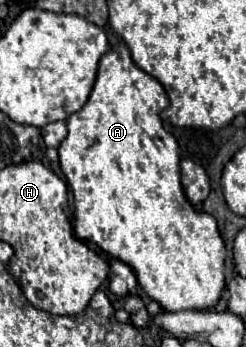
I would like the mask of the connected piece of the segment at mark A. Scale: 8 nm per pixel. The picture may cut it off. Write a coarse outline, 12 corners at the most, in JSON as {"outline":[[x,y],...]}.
{"outline":[[124,43],[58,155],[78,239],[166,311],[224,291],[162,85]]}

